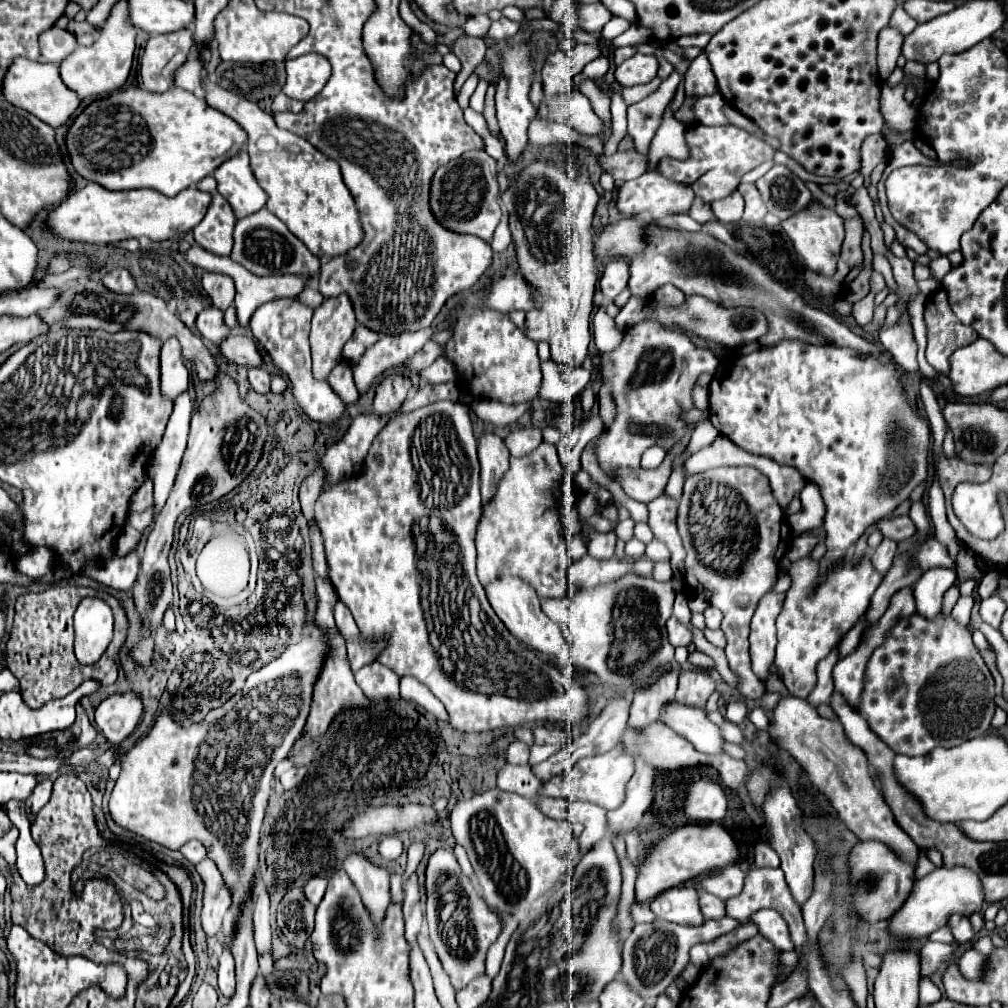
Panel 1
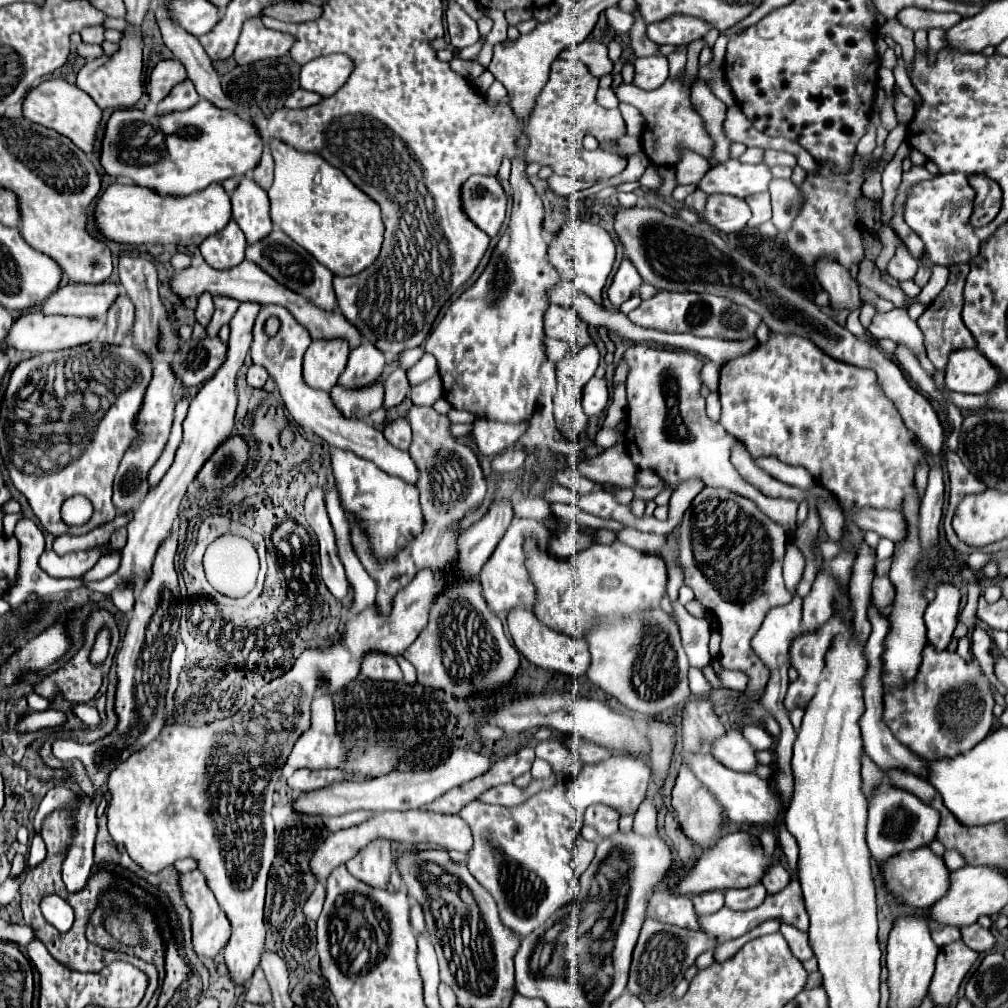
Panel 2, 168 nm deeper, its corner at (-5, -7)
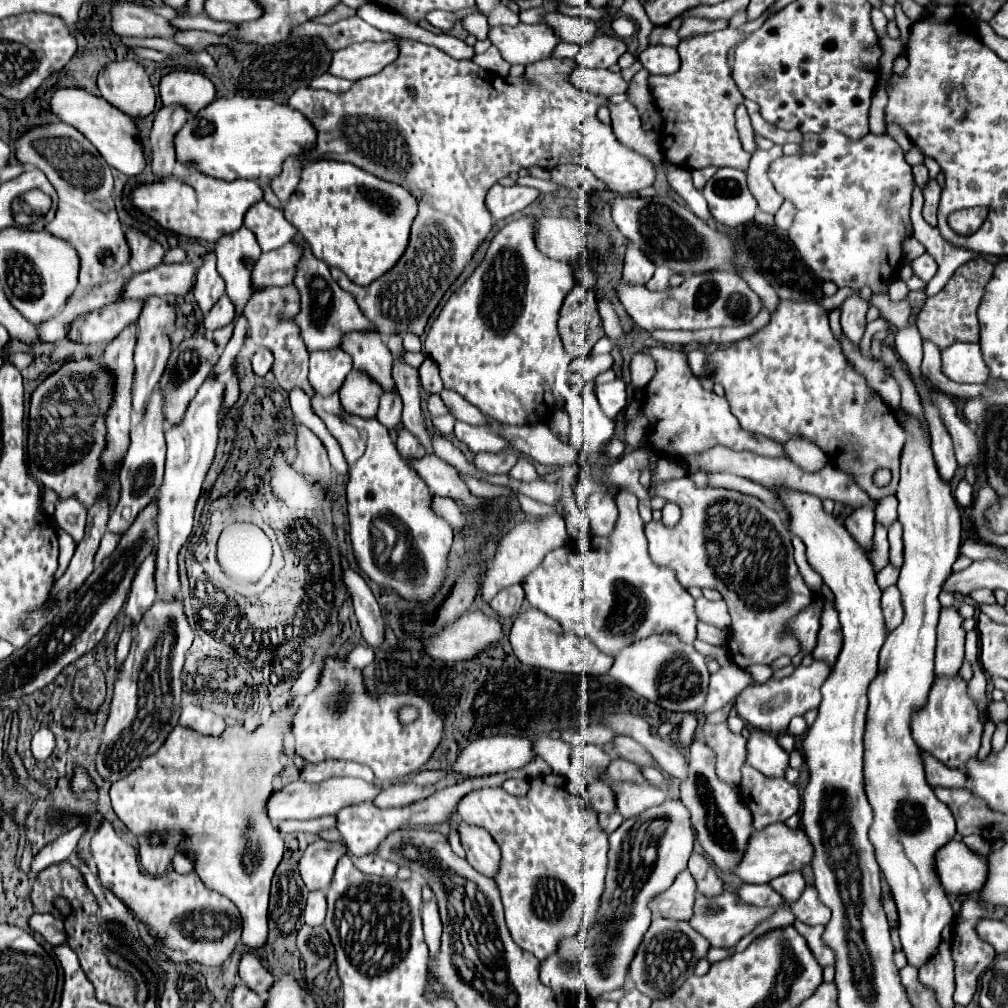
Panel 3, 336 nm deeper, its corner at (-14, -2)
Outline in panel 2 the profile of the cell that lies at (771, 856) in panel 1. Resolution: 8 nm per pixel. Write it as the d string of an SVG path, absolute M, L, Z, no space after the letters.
M781 864L771 866L771 868L765 872L763 880L761 880L761 884L767 888L767 894L781 892L789 882L791 882L791 876L789 876L789 872L787 872Z

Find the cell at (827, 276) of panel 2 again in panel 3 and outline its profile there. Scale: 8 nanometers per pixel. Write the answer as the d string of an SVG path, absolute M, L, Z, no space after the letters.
M858 293L850 295L848 299L844 299L842 307L842 331L844 335L852 341L852 343L860 343L864 329L866 329L866 311L868 311L868 301L862 299Z

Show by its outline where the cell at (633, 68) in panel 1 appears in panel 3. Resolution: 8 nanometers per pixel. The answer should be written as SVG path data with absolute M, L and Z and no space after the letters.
M650 45L640 53L640 61L650 71L650 75L672 75L680 67L678 51L666 45Z

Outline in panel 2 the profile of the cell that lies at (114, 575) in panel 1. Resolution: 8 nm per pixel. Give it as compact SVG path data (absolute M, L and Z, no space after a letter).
M119 588L119 590L115 590L115 592L111 594L111 598L113 598L113 604L117 606L119 612L125 612L125 614L131 612L133 600L135 600L131 588Z

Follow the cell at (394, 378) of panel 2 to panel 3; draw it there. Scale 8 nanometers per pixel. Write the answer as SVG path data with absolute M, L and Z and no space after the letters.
M390 389L388 393L382 395L380 399L380 409L376 413L376 417L380 419L380 423L384 423L384 427L388 429L396 429L400 425L400 417L402 417L402 399L398 395L398 391Z

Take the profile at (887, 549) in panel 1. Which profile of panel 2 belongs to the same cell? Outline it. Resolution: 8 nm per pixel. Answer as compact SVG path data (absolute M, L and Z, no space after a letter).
M875 576L875 580L873 580L873 600L871 600L873 608L879 612L879 610L891 606L893 596L895 596L895 588L893 588L889 576Z

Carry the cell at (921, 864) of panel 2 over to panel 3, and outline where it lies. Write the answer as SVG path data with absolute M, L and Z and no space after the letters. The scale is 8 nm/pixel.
M950 841L934 857L938 879L950 897L978 893L986 879L986 859L972 853L964 843Z

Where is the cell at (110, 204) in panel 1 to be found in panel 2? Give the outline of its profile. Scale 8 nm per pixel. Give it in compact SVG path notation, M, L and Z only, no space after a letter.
M111 184L97 202L95 208L99 230L115 240L127 244L175 244L175 246L199 246L207 236L221 232L231 220L231 200L221 184L211 184L203 192L193 192L191 196L183 196L183 200L175 200L175 196L157 196L149 188L139 188L137 184Z

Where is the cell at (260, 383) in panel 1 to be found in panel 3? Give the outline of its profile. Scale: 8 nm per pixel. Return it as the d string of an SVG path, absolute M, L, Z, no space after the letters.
M258 349L256 353L254 353L254 357L252 357L252 367L254 367L254 373L258 375L258 377L264 377L270 369L272 369L272 363L274 363L274 359L272 359L272 353L268 351L268 349Z

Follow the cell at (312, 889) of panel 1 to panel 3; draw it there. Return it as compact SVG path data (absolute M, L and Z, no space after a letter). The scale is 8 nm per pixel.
M312 891L308 895L308 903L304 909L304 921L308 925L322 925L326 915L326 893L324 891Z

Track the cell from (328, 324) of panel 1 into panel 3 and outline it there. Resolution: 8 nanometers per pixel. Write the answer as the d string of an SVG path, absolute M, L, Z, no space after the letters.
M340 347L310 353L310 375L308 381L318 395L332 395L338 391L352 371L352 357Z

